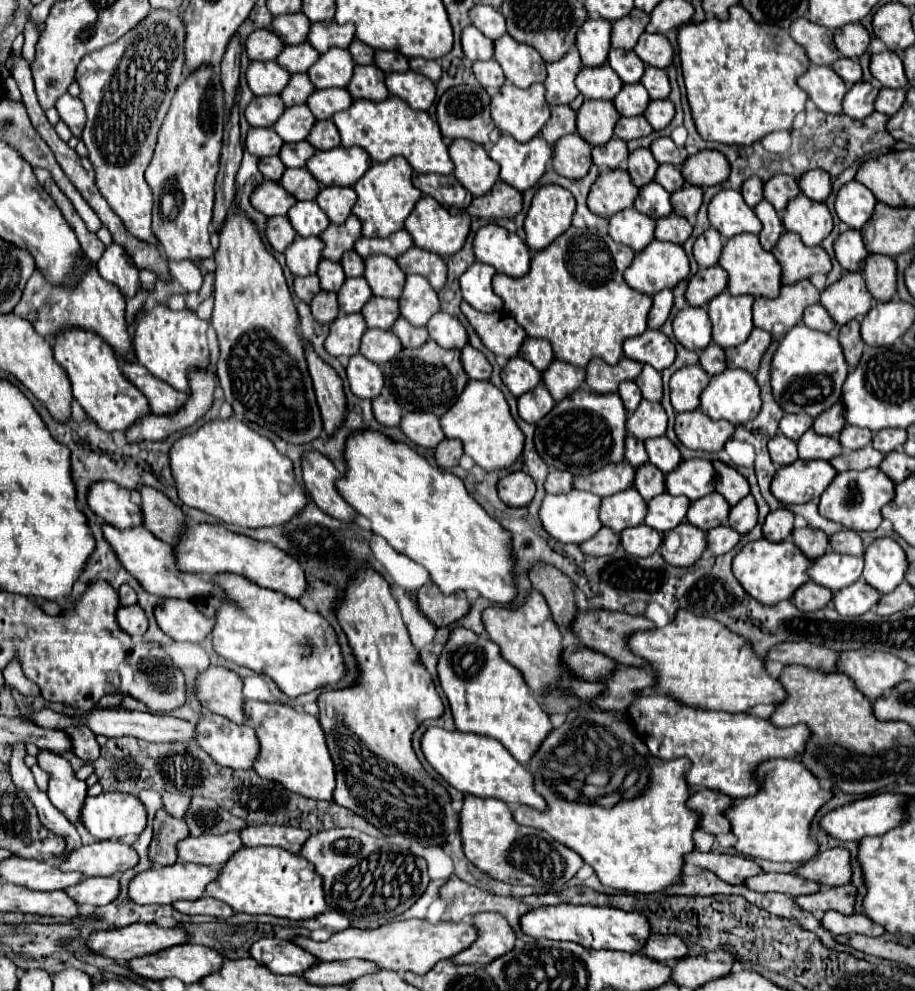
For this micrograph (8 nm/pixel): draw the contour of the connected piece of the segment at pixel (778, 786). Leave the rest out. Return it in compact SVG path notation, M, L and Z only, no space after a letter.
M770 759L760 763L756 767L756 781L760 785L756 795L736 799L728 811L724 811L736 835L734 849L740 855L768 861L810 861L818 853L816 841L810 839L810 821L832 793L824 791L818 779L798 763L798 759Z

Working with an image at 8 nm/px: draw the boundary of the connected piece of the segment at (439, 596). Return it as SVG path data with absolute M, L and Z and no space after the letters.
M428 583L418 589L418 607L426 617L432 619L432 623L444 627L466 615L470 603L464 591L444 595L434 583Z

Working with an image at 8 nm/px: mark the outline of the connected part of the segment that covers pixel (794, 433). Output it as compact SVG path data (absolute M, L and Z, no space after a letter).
M798 413L798 415L784 415L782 421L780 421L780 431L792 439L792 441L798 441L810 427L812 427L814 419L810 415L804 415L804 413Z

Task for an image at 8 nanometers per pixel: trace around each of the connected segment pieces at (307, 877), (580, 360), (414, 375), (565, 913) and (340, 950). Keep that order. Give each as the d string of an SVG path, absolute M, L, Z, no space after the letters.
M240 847L220 869L216 881L208 883L206 895L228 903L234 911L276 915L288 919L312 919L328 909L322 877L304 857L278 847Z
M570 227L552 247L538 251L532 257L530 273L514 279L508 275L494 277L494 293L504 299L504 311L512 315L530 337L548 339L552 343L554 355L560 361L572 363L576 367L586 367L590 359L600 357L610 365L616 365L622 357L622 345L630 337L638 337L646 331L648 311L652 307L652 297L632 291L624 281L624 271L634 261L634 251L626 245L612 241L608 235L600 237L590 229Z
M432 339L418 349L402 349L392 363L382 365L382 371L386 375L386 387L406 411L428 411L436 417L442 417L458 401L470 381L460 363L460 351L442 349Z
M540 905L530 909L520 917L520 927L528 937L534 939L554 939L554 941L574 941L590 949L614 949L638 953L640 943L648 939L650 925L640 913L626 913L614 907L592 907L592 905Z
M472 915L464 917L460 922L440 921L436 925L426 923L424 919L410 919L410 921L392 921L378 929L356 929L348 927L340 933L332 933L328 941L312 941L310 937L294 937L294 943L304 951L312 953L324 961L340 961L340 959L366 959L376 963L382 969L392 969L398 973L412 971L416 975L428 973L438 961L450 959L452 955L460 953L476 939L474 919Z

